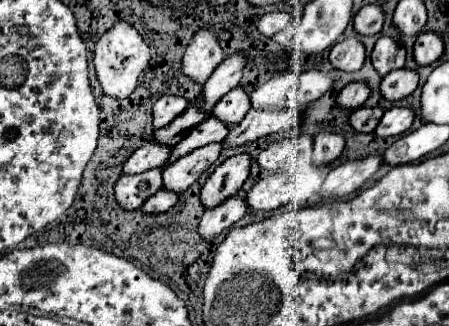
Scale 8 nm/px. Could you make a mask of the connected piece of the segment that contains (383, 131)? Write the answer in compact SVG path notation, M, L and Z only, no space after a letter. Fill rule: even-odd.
M394 106L390 110L384 112L378 128L374 130L376 136L382 136L382 138L388 138L388 136L398 136L402 132L406 132L412 122L414 122L414 116L416 112L412 108L404 108L404 106Z

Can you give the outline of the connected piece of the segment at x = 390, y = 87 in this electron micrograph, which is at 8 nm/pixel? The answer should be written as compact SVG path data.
M392 70L392 74L386 74L382 78L380 90L386 100L402 100L408 94L412 94L418 86L418 70Z

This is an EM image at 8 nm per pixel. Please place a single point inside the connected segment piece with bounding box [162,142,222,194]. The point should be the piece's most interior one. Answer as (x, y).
(179, 175)

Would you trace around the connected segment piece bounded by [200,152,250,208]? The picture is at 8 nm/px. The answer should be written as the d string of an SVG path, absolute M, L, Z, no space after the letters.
M248 152L226 158L220 166L216 166L216 170L206 180L202 194L200 194L202 204L206 208L210 208L210 206L218 206L226 198L234 196L242 188L244 180L248 178L248 172L250 172Z

